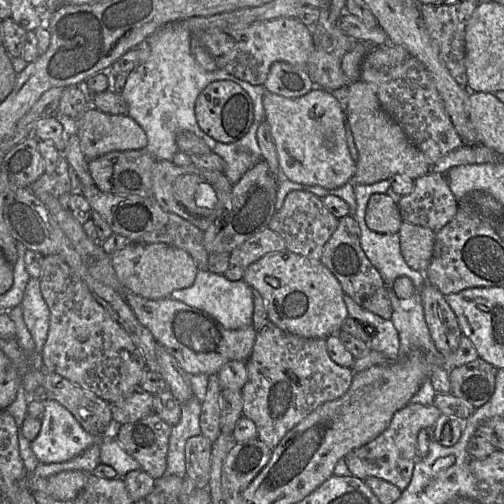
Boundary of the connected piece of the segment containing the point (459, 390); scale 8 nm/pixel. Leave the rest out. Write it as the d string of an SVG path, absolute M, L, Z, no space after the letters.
M481 357L451 368L449 370L451 393L478 408L492 396L497 370L498 368Z

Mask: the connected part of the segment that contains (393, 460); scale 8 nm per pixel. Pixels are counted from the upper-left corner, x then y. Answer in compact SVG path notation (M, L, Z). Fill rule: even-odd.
M408 403L393 415L389 426L379 436L345 456L349 471L363 481L368 477L376 477L404 491L411 481L418 459L418 433L422 428L433 427L441 414L434 404Z

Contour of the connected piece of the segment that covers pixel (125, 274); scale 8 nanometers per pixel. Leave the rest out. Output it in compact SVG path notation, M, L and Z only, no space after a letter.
M131 243L111 254L110 258L126 290L150 300L167 298L174 290L190 288L199 271L189 253L165 243Z

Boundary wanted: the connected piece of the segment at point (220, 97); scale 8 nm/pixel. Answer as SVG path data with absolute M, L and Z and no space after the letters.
M230 80L213 81L198 95L195 116L199 127L220 143L233 143L242 138L254 121L253 102L249 94Z

